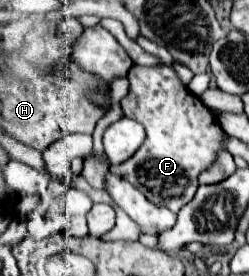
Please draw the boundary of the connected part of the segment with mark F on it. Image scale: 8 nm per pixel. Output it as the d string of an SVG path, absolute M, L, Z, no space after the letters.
M135 64L127 78L131 88L121 100L123 116L143 124L147 138L127 162L111 166L111 174L131 182L151 202L191 202L199 188L199 174L205 172L217 158L217 152L225 148L225 130L201 98L189 92L171 66L147 68Z

